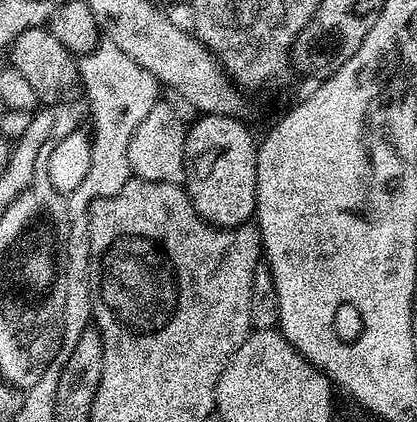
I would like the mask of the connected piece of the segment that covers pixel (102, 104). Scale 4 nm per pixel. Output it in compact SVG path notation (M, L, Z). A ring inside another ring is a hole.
M109 43L99 44L98 48L93 49L91 53L81 54L78 61L78 75L84 86L84 97L90 100L90 117L94 120L94 131L92 130L91 167L88 168L88 175L85 175L80 187L76 188L74 193L69 194L68 197L74 214L68 222L70 238L66 248L66 302L64 303L62 340L67 350L76 347L76 339L80 339L83 329L87 328L92 317L90 311L90 234L86 214L88 206L97 198L116 195L118 189L124 187L124 183L130 180L132 174L128 163L128 143L132 139L136 127L140 127L140 123L144 123L144 115L148 115L148 111L152 111L152 107L159 104L160 101L160 97L158 97L160 82L151 73L144 71L144 67L140 67L135 61L128 59L128 55L124 55L124 51L120 51L120 47Z

